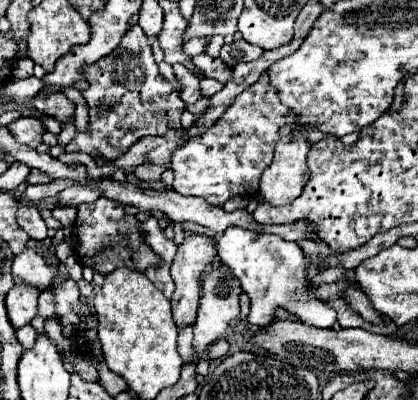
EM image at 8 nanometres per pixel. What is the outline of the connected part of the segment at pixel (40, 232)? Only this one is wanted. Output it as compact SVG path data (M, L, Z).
M19 201L19 211L17 211L17 225L29 233L31 239L41 241L47 237L47 225L41 219L39 211L35 207L27 207Z

